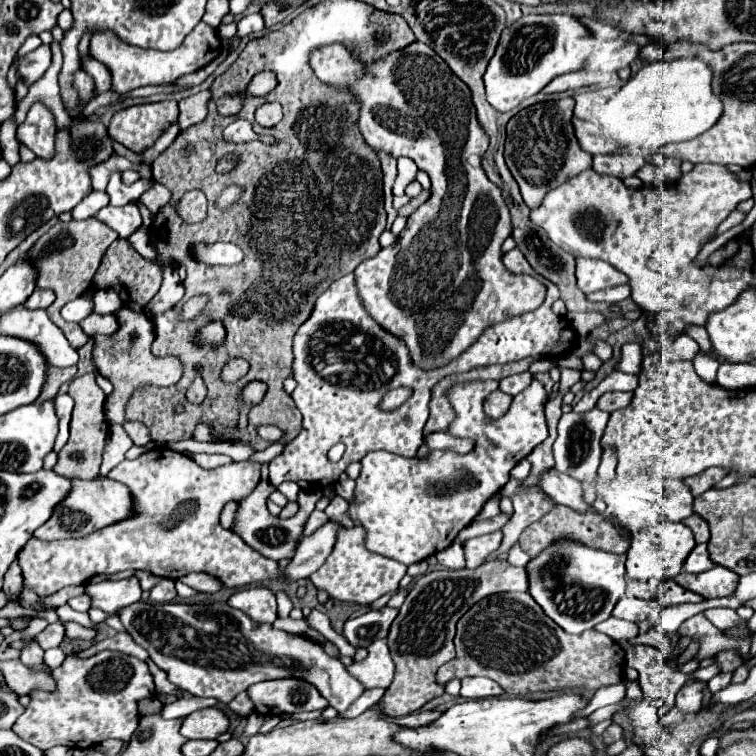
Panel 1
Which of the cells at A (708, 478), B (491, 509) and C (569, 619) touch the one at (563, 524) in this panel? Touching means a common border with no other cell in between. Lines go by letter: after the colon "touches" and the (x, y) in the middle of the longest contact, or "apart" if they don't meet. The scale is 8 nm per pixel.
A: apart
B: apart
C: touches (582, 544)

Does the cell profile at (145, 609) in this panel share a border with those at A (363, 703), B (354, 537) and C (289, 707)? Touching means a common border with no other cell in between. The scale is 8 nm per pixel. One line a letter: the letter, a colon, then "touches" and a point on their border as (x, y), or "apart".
A: touches (353, 702)
B: apart
C: touches (297, 679)

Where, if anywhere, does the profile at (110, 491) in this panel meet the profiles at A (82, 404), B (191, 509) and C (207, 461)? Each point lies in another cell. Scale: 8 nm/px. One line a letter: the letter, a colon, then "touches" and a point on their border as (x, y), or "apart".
A: touches (86, 479)
B: touches (102, 527)
C: apart

